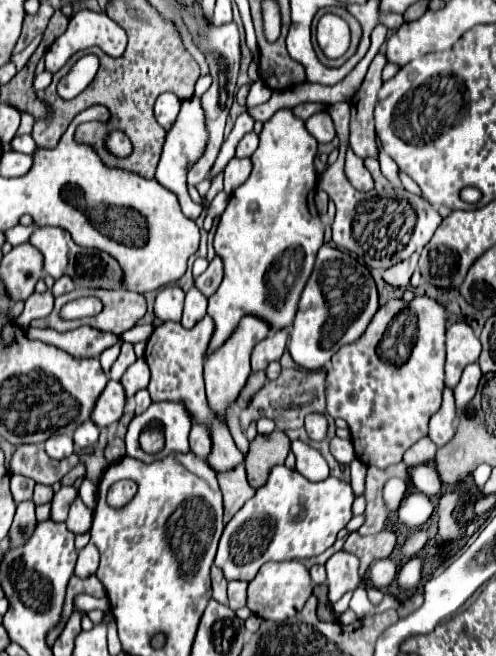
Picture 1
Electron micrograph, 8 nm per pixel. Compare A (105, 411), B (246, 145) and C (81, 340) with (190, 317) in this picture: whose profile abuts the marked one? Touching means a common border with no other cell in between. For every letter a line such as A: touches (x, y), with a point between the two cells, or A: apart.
A: apart
B: apart
C: apart

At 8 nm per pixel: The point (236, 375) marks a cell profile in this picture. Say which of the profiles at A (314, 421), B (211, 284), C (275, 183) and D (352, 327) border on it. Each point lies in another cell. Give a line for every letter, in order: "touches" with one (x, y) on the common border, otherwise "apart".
A: apart
B: apart
C: touches (238, 327)
D: apart

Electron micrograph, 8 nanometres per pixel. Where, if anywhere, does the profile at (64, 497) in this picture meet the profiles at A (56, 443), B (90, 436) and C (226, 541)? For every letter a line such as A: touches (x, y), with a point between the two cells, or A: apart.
A: apart
B: apart
C: apart

